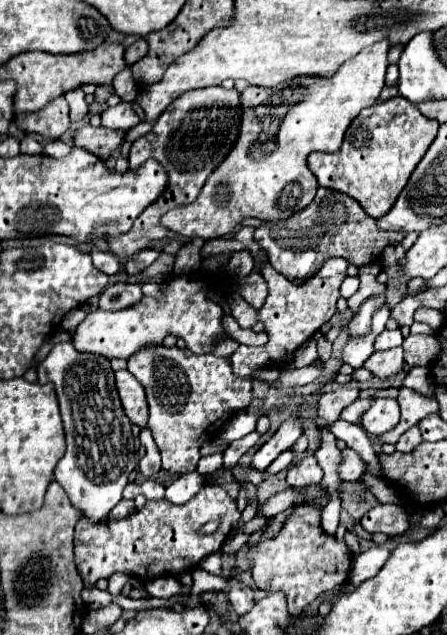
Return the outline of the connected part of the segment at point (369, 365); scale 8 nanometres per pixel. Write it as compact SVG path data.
M388 349L388 351L376 351L368 357L364 367L372 371L376 377L386 379L392 375L398 375L404 369L404 351L402 349Z

